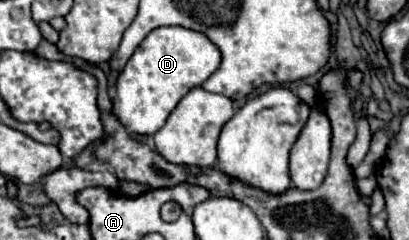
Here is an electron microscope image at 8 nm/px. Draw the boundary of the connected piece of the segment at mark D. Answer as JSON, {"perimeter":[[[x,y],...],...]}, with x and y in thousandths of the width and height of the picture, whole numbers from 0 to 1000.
{"perimeter":[[[384,113],[330,204],[306,288],[286,329],[286,404],[276,413],[276,471],[325,554],[379,563],[408,504],[428,438],[472,371],[506,338],[535,279],[540,221],[487,129],[452,113]]]}

